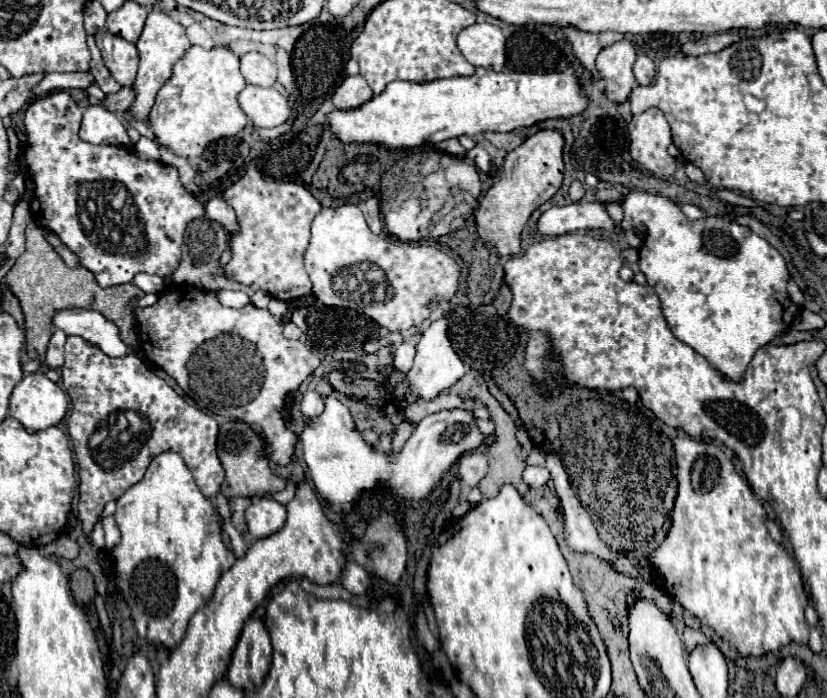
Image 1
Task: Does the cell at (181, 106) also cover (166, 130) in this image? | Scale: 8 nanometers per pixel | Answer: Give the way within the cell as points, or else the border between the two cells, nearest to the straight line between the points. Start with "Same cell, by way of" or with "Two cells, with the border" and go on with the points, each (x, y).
Same cell, by way of (175, 118)

